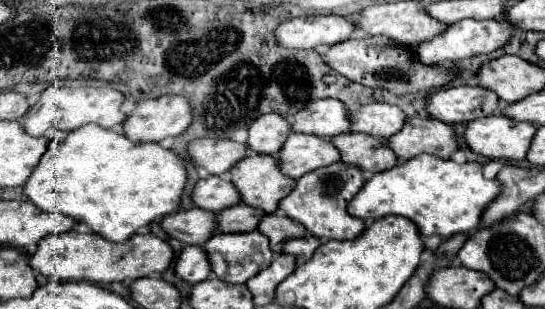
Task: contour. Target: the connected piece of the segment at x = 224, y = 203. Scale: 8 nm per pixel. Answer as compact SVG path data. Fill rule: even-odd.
M210 175L196 183L192 199L200 209L220 213L222 209L240 203L242 195L230 179L220 177L220 175Z

